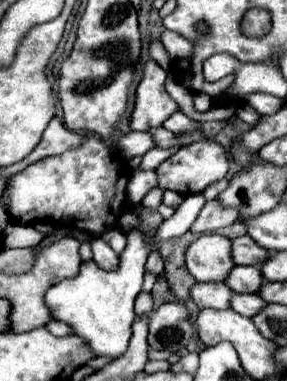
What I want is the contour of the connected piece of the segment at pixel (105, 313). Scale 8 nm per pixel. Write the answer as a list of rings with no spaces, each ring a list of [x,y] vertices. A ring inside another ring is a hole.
[[[131,228],[126,236],[129,242],[121,254],[121,264],[117,270],[107,272],[101,270],[95,262],[83,262],[79,276],[75,276],[73,280],[61,280],[45,294],[45,302],[51,306],[53,316],[73,326],[75,334],[85,338],[97,356],[119,358],[127,350],[131,338],[131,324],[135,320],[133,304],[143,286],[151,240],[137,228]]]

